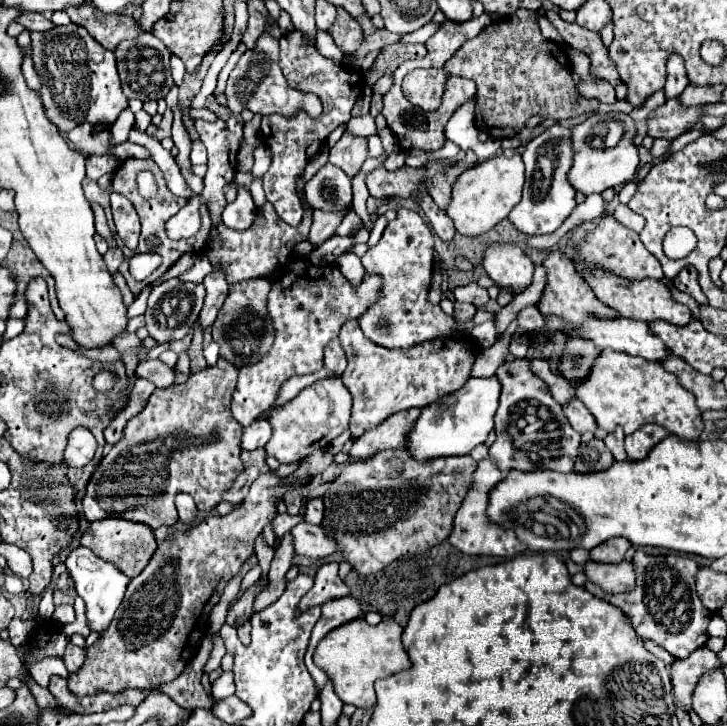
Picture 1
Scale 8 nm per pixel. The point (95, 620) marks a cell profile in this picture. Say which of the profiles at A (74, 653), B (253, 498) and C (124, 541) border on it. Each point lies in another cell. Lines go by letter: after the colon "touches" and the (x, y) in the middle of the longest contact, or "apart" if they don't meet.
A: apart
B: touches (119, 606)
C: touches (106, 560)

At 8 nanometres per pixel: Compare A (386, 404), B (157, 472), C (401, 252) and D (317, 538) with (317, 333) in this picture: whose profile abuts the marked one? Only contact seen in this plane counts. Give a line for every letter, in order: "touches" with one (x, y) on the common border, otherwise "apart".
A: touches (344, 322)
B: touches (231, 401)
C: touches (378, 292)
D: apart

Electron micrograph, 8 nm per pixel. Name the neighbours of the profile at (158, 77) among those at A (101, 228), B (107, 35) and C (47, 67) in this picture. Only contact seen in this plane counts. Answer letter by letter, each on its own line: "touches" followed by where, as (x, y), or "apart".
A: apart
B: touches (127, 39)
C: touches (118, 75)

